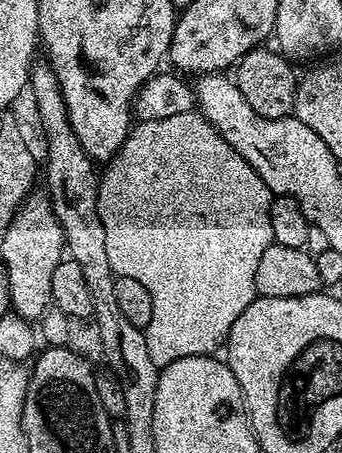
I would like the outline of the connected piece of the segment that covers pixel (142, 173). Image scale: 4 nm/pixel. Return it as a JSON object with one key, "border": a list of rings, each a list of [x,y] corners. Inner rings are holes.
{"border":[[[197,110],[180,113],[177,117],[164,117],[160,121],[139,122],[126,136],[126,142],[113,159],[105,164],[106,172],[101,172],[98,180],[98,216],[104,225],[104,249],[108,249],[108,265],[112,265],[117,277],[132,277],[148,289],[152,296],[152,321],[145,327],[148,354],[159,369],[172,365],[172,361],[180,361],[180,357],[196,357],[197,355],[214,355],[225,344],[226,334],[232,329],[236,306],[255,298],[254,282],[256,281],[256,264],[264,249],[274,242],[272,237],[272,221],[270,220],[271,193],[268,185],[260,181],[256,169],[224,141],[209,121]]]}

